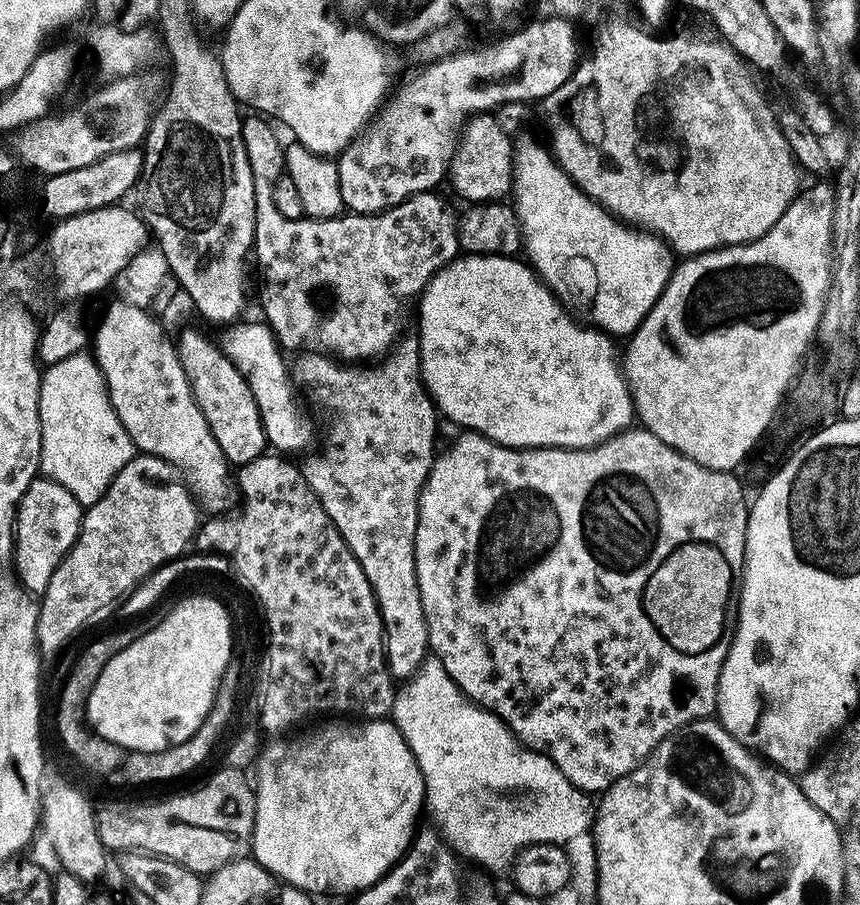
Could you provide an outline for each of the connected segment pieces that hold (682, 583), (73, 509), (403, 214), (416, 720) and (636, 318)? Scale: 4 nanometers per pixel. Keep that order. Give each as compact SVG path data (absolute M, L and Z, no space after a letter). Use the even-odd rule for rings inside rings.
M680 540L672 552L664 552L664 568L654 574L648 586L644 620L656 638L684 658L710 654L720 644L732 642L730 626L736 626L741 579L741 570L733 570L716 540Z
M38 478L26 490L16 508L15 573L32 594L42 594L64 556L76 544L86 508L74 494L54 480Z
M248 114L242 118L243 144L246 146L247 157L250 160L251 174L254 175L255 192L255 220L256 220L256 239L254 241L254 260L264 267L264 285L260 288L260 308L264 311L263 319L266 321L272 333L276 336L276 342L281 349L296 348L295 350L311 350L331 354L344 362L372 362L377 358L383 357L397 343L396 335L400 332L400 304L404 304L408 299L419 297L424 291L424 287L431 282L432 277L440 271L444 265L457 259L461 251L457 228L457 213L452 213L452 208L439 196L439 191L419 192L414 194L409 200L395 204L385 212L375 214L339 214L337 216L326 217L324 219L301 218L291 220L284 218L275 209L273 192L276 182L285 171L284 148L280 144L274 127L265 117L258 114Z
M429 654L425 656L420 664L420 669L414 675L408 677L403 686L397 687L390 719L393 724L398 726L398 730L406 738L406 742L422 770L426 800L430 805L430 812L432 808L433 814L436 815L437 822L435 821L435 823L438 825L440 835L448 841L453 849L459 850L465 857L468 855L470 859L477 860L482 867L489 868L492 872L507 873L511 869L512 863L516 860L516 856L520 853L521 848L531 844L558 844L565 846L574 838L582 838L589 835L590 829L594 824L594 808L593 805L588 805L589 797L581 792L579 788L575 788L566 778L566 774L562 774L562 770L558 770L558 766L554 766L554 762L550 762L550 758L546 758L541 752L534 752L531 748L524 747L496 715L488 712L485 708L481 708L473 700L469 700L464 695L464 691L450 678L450 674L446 674L442 662L436 655Z
M523 136L519 137L521 140L515 141L512 154L510 204L516 213L522 237L522 252L527 263L565 308L577 313L585 312L588 315L587 323L591 327L599 328L613 338L631 337L654 302L658 302L662 290L672 277L672 249L668 247L667 240L661 240L655 232L645 232L639 226L629 226L609 214L576 186L545 145L543 148L534 137Z

